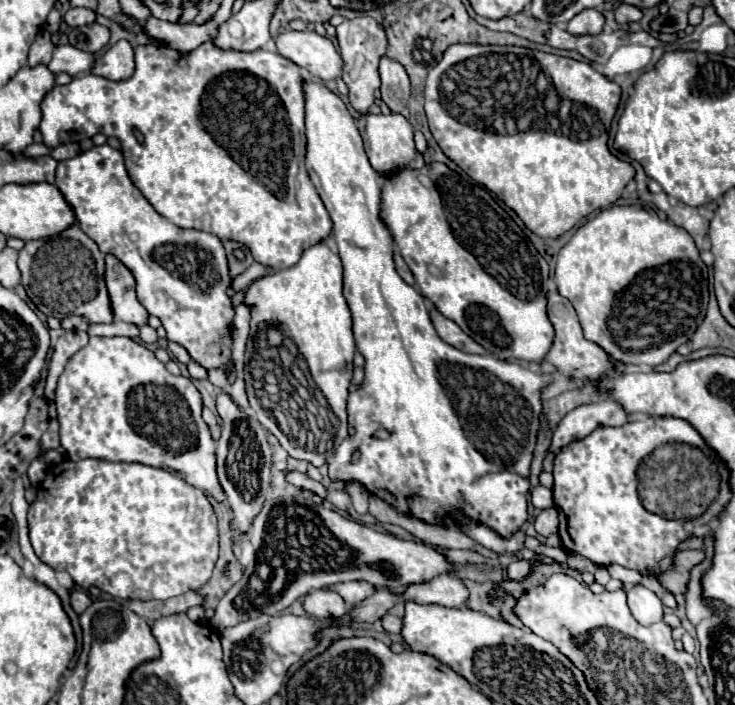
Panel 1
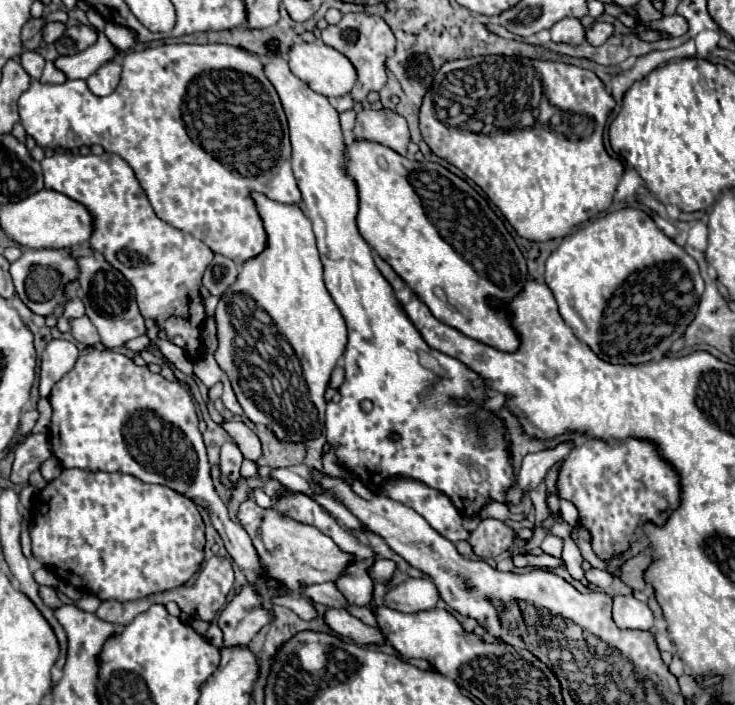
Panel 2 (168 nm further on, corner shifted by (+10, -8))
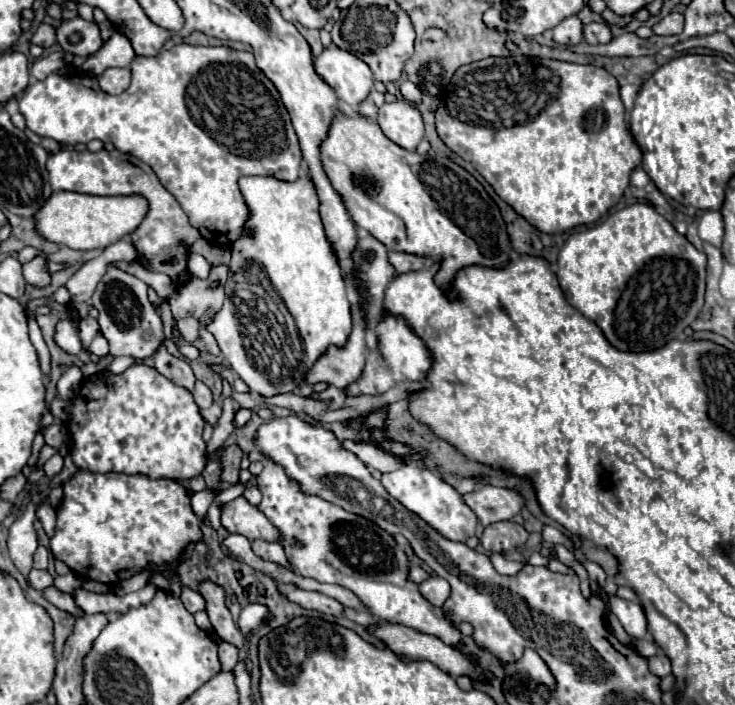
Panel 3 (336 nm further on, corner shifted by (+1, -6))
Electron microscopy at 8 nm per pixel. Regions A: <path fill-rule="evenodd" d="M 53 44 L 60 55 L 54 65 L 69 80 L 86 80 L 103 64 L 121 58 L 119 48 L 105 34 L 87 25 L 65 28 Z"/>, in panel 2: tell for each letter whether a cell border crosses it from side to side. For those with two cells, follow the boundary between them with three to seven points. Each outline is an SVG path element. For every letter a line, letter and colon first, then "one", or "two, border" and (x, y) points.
A: two, border (99, 33), (90, 46), (71, 55), (60, 56)

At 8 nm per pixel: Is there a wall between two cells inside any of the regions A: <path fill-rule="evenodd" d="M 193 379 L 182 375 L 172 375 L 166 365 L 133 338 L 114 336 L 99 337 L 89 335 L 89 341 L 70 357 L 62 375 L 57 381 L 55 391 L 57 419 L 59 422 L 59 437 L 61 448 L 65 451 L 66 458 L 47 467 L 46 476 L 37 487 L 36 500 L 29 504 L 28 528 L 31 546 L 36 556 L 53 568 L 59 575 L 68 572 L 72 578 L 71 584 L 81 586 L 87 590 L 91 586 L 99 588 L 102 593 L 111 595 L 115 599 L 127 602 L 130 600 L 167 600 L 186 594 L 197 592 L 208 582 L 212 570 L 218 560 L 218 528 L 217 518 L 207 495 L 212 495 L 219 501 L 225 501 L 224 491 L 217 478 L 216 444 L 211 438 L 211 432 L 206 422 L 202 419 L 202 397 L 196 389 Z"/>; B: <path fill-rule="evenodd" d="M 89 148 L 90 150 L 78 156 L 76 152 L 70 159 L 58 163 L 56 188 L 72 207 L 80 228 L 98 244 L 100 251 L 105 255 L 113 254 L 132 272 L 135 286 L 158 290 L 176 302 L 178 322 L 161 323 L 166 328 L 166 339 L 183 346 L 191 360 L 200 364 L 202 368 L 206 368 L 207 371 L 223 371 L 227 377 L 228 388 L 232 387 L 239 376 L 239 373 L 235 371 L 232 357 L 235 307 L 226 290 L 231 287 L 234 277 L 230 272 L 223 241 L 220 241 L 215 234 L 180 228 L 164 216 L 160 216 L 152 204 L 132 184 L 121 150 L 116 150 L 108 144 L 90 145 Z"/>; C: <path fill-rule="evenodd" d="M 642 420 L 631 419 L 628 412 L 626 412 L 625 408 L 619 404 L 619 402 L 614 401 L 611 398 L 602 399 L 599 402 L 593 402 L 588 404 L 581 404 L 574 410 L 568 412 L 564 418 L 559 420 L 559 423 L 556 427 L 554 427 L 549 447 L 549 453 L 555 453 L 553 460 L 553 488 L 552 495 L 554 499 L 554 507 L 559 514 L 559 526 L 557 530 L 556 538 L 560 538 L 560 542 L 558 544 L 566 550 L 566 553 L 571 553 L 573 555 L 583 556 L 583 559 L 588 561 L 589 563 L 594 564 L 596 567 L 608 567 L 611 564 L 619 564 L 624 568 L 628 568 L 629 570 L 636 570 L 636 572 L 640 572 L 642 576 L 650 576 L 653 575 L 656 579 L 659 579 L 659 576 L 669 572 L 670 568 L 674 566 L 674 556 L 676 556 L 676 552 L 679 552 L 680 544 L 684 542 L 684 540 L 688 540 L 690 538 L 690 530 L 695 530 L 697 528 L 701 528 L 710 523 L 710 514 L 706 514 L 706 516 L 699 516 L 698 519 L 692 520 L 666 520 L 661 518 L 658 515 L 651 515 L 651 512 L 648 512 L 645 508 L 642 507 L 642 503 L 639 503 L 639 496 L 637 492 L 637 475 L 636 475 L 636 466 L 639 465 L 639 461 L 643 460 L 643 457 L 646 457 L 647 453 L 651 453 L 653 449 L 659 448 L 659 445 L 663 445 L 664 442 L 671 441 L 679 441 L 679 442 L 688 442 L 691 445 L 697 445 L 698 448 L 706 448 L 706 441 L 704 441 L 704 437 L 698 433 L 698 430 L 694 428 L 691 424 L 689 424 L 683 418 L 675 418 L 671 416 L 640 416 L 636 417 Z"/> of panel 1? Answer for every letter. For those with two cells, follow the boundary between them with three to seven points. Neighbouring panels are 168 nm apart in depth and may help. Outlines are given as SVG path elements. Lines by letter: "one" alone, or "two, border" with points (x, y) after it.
A: two, border (66, 458), (77, 460), (100, 457), (110, 461), (136, 461), (163, 467), (207, 494)
B: one
C: two, border (630, 419), (618, 426), (599, 424), (586, 435), (571, 439), (557, 453)

